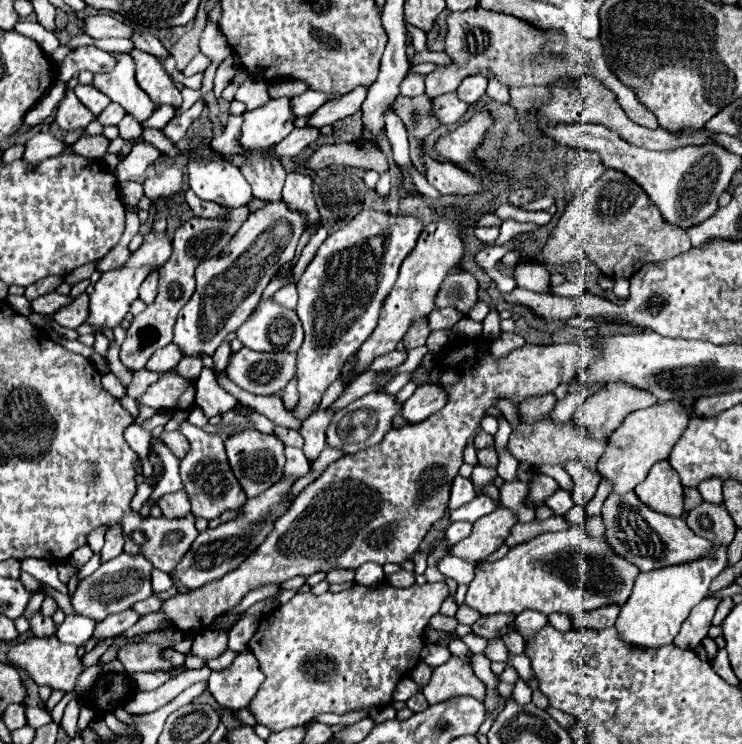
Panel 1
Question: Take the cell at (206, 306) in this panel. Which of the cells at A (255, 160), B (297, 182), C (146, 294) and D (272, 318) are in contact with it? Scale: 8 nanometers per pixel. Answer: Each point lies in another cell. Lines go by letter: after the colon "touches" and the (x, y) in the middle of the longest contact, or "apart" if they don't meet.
A: touches (273, 202)
B: touches (297, 212)
C: apart
D: touches (247, 317)

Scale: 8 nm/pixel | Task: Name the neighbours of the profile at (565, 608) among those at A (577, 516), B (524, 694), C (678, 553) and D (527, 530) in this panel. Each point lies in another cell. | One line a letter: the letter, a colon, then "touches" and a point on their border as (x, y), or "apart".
A: touches (577, 524)
B: apart
C: touches (620, 554)
D: touches (539, 535)

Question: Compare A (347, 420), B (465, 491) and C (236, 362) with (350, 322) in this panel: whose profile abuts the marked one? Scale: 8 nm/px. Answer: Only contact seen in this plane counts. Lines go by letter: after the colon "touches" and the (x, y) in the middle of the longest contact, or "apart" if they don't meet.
A: apart
B: apart
C: touches (295, 364)

